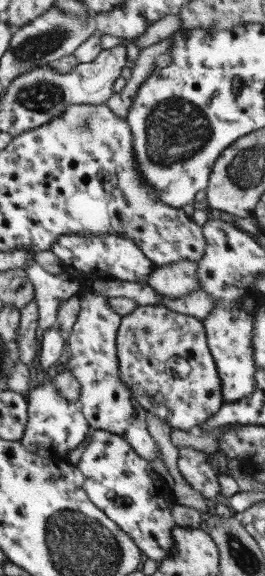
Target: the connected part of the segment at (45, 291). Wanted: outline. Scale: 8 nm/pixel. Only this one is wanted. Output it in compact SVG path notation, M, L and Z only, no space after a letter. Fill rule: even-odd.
M28 262L26 273L34 283L35 300L38 306L38 326L43 332L56 327L56 314L64 300L78 295L83 290L82 284L67 274L54 275L48 273L36 262Z

